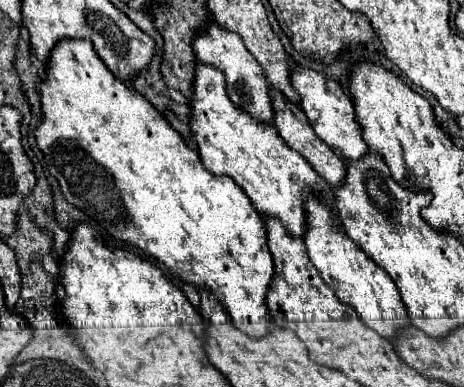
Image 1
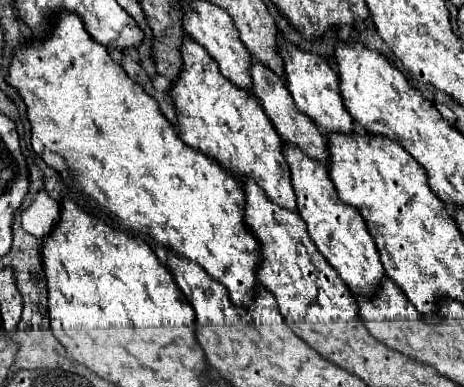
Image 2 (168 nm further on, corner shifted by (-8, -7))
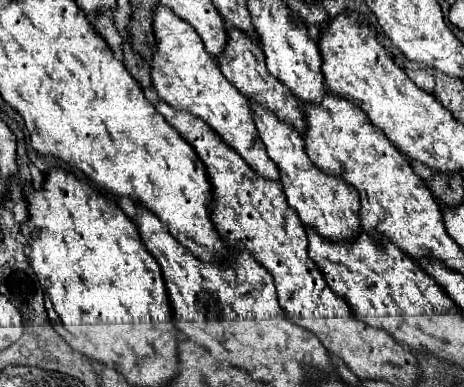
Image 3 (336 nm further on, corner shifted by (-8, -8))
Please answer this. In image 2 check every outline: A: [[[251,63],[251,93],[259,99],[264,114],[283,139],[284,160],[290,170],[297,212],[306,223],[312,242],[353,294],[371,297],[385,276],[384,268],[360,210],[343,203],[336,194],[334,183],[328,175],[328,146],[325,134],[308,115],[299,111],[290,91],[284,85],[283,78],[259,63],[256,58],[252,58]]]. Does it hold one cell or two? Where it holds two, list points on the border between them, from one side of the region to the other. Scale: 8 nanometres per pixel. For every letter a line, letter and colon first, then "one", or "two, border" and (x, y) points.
A: two, border (283, 141), (287, 140), (299, 146), (309, 156), (326, 164)

